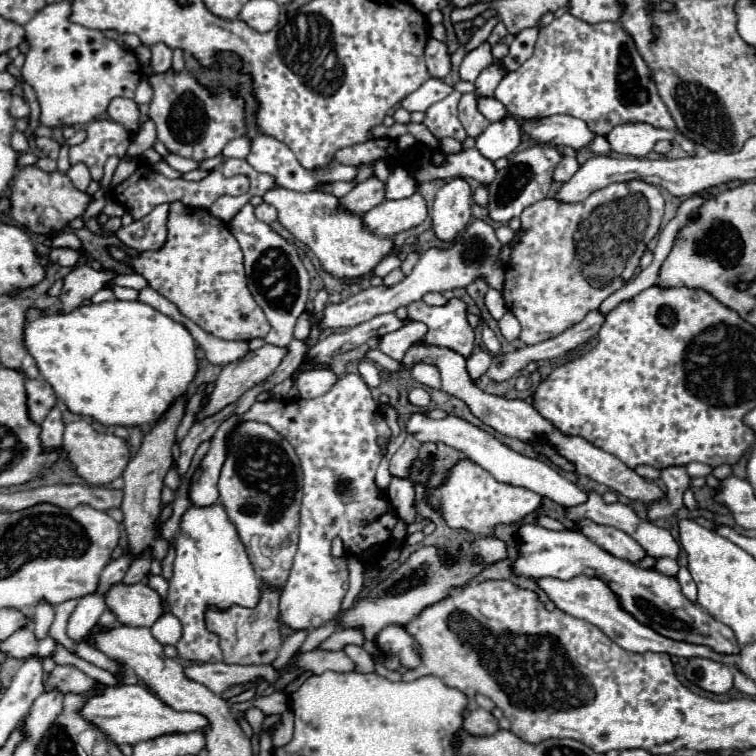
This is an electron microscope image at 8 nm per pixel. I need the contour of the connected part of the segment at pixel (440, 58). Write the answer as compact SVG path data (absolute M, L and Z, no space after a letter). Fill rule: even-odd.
M429 39L425 47L425 59L427 59L427 69L431 77L443 79L451 73L451 55L443 41Z

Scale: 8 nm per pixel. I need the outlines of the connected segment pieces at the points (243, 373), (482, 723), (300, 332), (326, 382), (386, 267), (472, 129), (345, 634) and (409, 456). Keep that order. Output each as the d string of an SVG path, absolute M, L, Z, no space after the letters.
M263 345L257 351L249 351L239 361L225 365L209 397L209 403L201 409L197 419L221 411L225 405L235 403L247 389L263 383L279 367L285 353L285 347Z
M477 709L477 711L471 711L465 721L463 721L463 729L471 735L477 735L477 737L487 737L487 735L493 735L499 731L499 725L497 725L497 719L485 711L485 709Z
M303 311L297 319L297 325L295 325L295 337L297 339L305 339L309 335L309 329L311 329L311 323L309 323L309 311Z
M325 367L325 369L311 369L311 371L301 373L295 385L303 399L313 399L313 397L325 395L335 385L337 379L339 377L335 375L335 371Z
M389 255L389 257L385 257L373 271L375 271L375 275L385 277L387 273L391 273L391 271L397 269L397 267L401 267L401 259L399 259L397 255Z
M465 93L459 101L459 121L469 137L477 137L485 127L485 117L475 109L475 93Z
M337 629L331 637L329 637L329 647L325 647L323 643L323 649L331 649L331 651L341 651L345 645L363 645L363 635L359 629Z
M407 437L405 443L395 451L395 455L391 457L391 463L389 463L389 473L397 479L407 479L409 473L411 473L411 467L417 459L417 451L419 451L421 443L415 439L415 437Z

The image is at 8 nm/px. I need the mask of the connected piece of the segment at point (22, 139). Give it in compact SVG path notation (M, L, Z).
M15 131L13 137L11 137L11 147L17 151L17 153L25 153L29 151L29 141L27 141L27 135L21 133L21 131Z

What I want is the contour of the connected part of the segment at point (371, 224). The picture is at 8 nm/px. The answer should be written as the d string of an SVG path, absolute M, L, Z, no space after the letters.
M419 193L399 201L381 201L377 207L361 215L361 221L379 237L393 237L401 231L417 227L427 217L427 203Z

